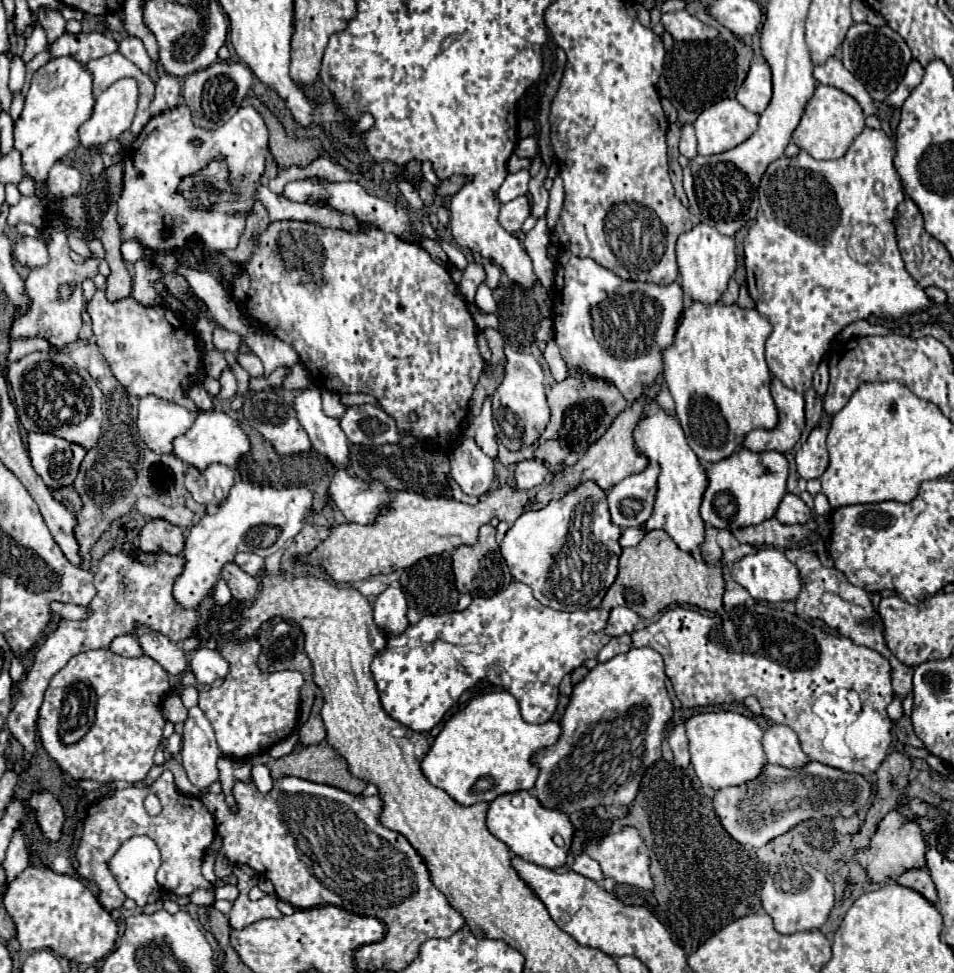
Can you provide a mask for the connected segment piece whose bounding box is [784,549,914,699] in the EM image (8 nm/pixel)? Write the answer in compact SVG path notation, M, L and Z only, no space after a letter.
M788 549L788 551L784 551L784 555L800 569L800 577L802 577L802 593L796 599L796 615L806 619L806 621L808 619L822 619L828 627L836 629L842 637L848 637L856 645L864 645L864 647L874 649L880 655L884 655L890 661L890 665L892 665L894 695L898 699L904 699L908 695L912 695L912 673L914 673L914 667L908 667L902 661L898 661L898 657L888 649L888 645L884 641L882 617L872 607L868 591L848 583L844 573L840 573L838 569L824 567L818 561L816 553L808 553L808 551L800 551L800 549Z

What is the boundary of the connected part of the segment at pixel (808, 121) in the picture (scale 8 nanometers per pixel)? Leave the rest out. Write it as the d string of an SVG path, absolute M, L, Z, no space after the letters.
M818 85L814 97L804 109L800 125L792 135L792 143L808 151L814 159L840 159L848 151L852 141L862 133L864 119L866 115L862 113L862 107L848 93L830 85Z

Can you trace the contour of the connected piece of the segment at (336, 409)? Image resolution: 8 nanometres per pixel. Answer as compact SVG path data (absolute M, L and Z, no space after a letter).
M324 391L324 397L322 397L322 405L324 405L324 413L328 413L328 417L336 417L340 419L346 411L346 407L340 403L340 397L332 391Z

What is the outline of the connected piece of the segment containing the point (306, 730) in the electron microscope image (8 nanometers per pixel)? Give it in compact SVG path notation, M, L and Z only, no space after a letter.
M318 697L312 705L312 711L310 711L310 717L308 721L298 729L298 745L300 747L306 747L306 745L318 745L326 739L326 729L324 729L324 723L322 723L322 717L320 717L320 709L322 709L324 701Z

